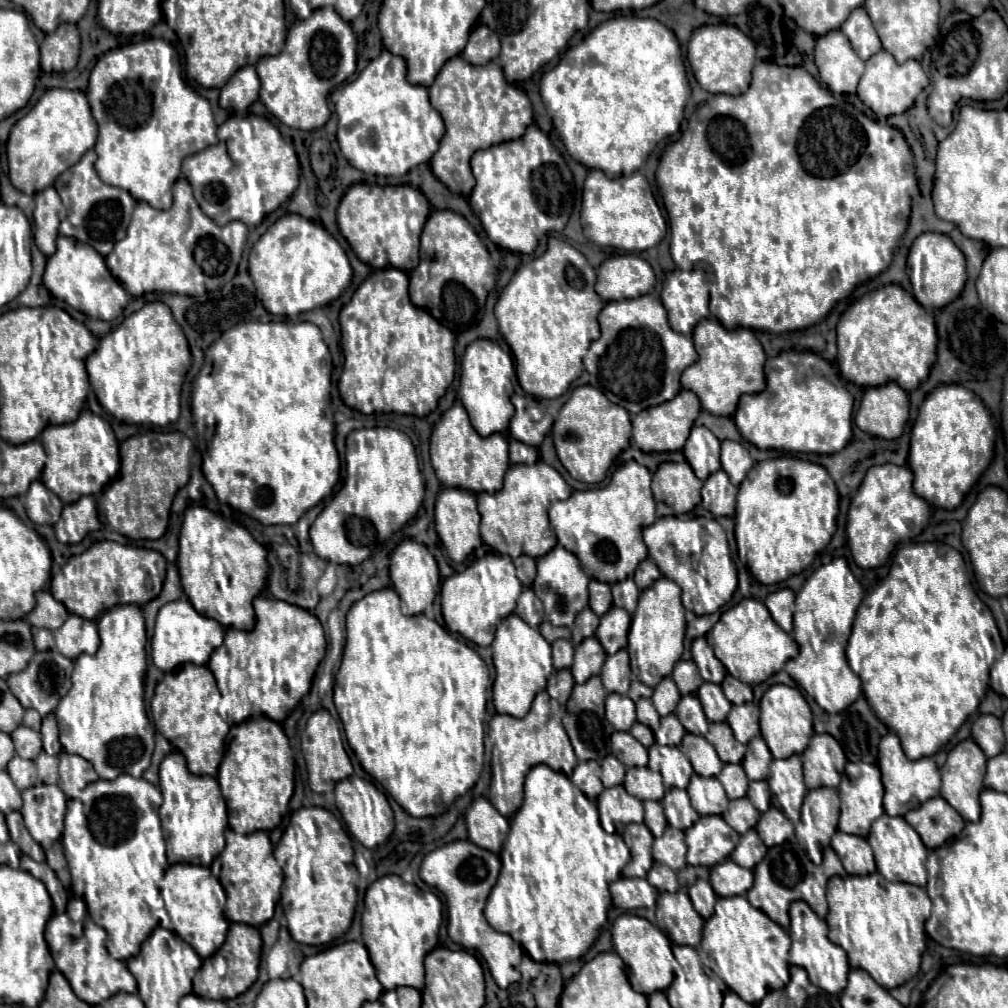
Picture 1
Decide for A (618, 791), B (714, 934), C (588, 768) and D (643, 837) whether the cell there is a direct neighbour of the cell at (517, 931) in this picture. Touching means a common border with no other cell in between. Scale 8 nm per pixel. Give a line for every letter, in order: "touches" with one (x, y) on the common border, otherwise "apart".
A: touches (600, 822)
B: apart
C: touches (580, 790)
D: touches (629, 853)

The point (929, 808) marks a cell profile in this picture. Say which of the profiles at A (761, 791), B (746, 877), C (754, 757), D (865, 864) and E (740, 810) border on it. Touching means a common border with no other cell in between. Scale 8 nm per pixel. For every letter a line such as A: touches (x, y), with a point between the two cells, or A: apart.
A: apart
B: apart
C: apart
D: apart
E: apart

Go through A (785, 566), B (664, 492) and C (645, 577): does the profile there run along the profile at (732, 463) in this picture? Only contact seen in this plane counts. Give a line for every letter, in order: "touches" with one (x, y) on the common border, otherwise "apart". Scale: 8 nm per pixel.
A: touches (746, 474)
B: apart
C: apart

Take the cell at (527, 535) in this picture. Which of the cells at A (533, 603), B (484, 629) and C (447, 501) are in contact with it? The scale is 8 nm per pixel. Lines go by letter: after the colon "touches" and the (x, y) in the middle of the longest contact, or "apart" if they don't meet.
A: apart
B: touches (504, 554)
C: touches (479, 519)

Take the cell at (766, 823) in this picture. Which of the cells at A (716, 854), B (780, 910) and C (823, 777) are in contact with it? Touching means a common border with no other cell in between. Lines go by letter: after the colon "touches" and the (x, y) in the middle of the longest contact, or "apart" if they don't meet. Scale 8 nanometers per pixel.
A: apart
B: touches (780, 843)
C: apart

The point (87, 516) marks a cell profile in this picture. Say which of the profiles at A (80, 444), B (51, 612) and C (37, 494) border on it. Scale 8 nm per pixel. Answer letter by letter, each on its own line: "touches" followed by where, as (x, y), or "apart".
A: touches (79, 498)
B: apart
C: touches (60, 515)

